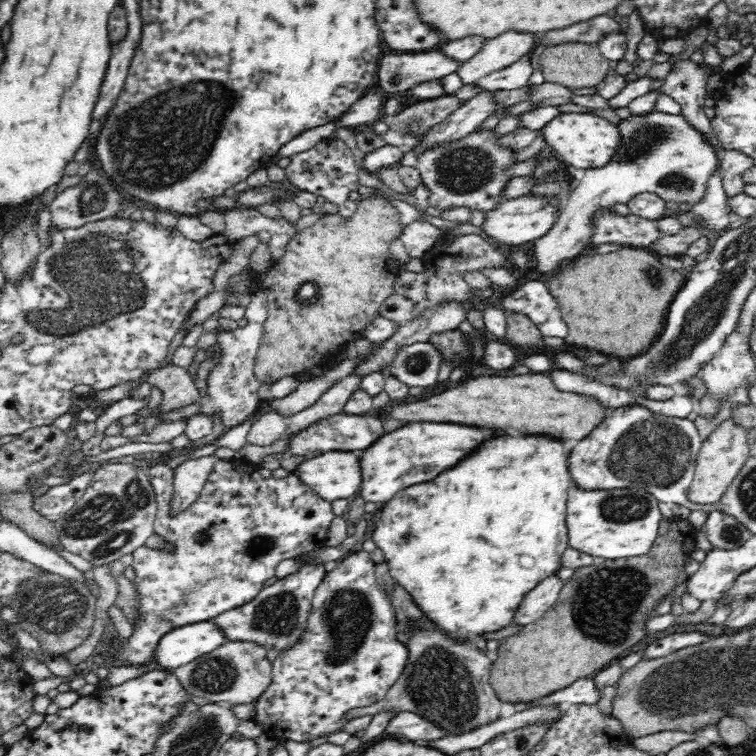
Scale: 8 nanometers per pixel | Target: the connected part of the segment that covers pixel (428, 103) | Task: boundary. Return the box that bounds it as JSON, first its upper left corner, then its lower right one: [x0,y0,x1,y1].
[382,95,464,152]

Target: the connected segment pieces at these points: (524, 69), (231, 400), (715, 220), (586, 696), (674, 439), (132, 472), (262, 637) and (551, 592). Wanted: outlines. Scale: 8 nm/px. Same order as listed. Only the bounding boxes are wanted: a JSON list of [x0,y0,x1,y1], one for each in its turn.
[[476,50,538,91],[197,290,267,430],[692,165,731,230],[514,679,600,712],[568,403,702,510],[52,459,157,569],[209,561,326,652],[512,574,562,626]]

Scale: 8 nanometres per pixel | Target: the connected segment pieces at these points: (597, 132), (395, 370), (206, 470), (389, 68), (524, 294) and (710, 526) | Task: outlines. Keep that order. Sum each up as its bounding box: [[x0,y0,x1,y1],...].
[[542,113,620,168],[390,341,443,386],[170,454,218,513],[377,49,462,96],[504,280,568,338],[703,510,752,551]]

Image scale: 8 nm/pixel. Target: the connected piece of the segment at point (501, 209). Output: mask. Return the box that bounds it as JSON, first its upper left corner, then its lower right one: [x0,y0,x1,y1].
[480,195,560,250]

